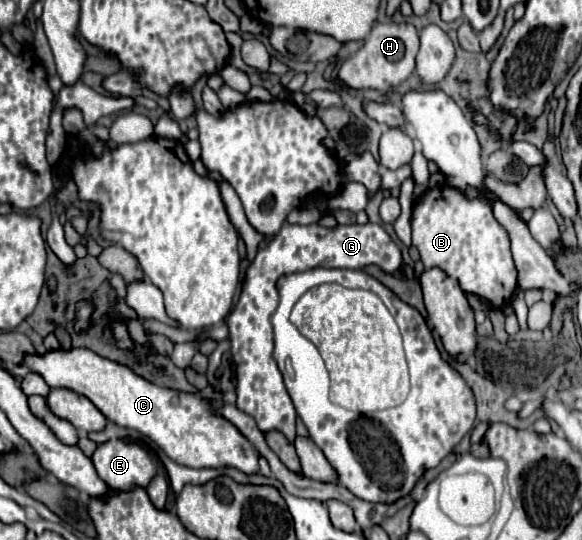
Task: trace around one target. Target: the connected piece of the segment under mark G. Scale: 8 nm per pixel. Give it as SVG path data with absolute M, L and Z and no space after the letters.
M283 223L279 233L267 241L265 249L259 249L255 259L249 263L245 271L245 279L241 283L241 293L227 317L229 327L229 341L231 341L231 357L235 367L235 393L237 393L237 407L251 415L257 421L257 427L263 433L281 431L289 443L295 441L295 407L291 397L285 389L283 377L277 369L273 357L273 327L271 315L279 301L277 279L281 275L301 273L317 265L331 265L331 267L345 267L345 269L365 269L367 265L377 265L385 273L393 275L401 267L401 249L393 243L387 231L377 223L351 223L351 225L337 225L333 229L321 227L319 223L311 225L291 225Z

